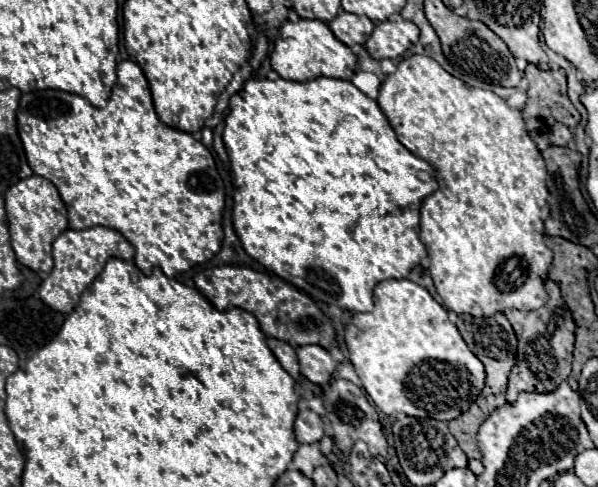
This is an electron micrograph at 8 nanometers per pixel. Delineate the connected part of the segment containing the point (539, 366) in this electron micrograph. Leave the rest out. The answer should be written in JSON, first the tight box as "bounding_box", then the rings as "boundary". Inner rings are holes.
{"bounding_box":[505,281,575,401],"boundary":[[[545,281],[545,289],[549,301],[537,311],[511,311],[507,309],[505,315],[513,325],[517,335],[517,363],[509,373],[507,385],[507,401],[515,401],[517,393],[521,391],[537,391],[547,393],[555,389],[559,381],[565,381],[571,373],[571,359],[573,359],[573,341],[575,341],[575,323],[571,319],[571,311],[567,309],[559,287],[553,281]]]}

